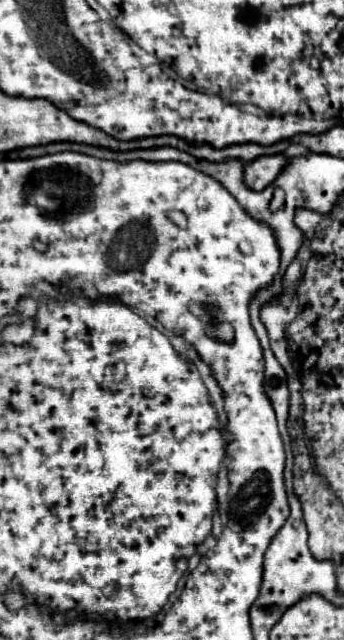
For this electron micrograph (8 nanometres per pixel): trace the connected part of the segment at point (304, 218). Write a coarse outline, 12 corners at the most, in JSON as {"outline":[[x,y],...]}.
{"outline":[[307,209],[297,211],[297,227],[307,227],[305,231],[317,227],[321,215]]}

